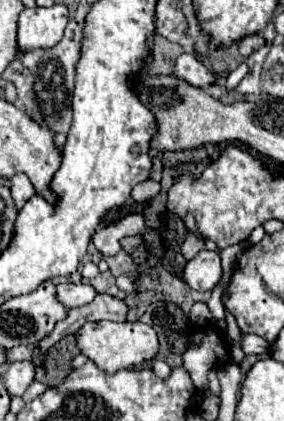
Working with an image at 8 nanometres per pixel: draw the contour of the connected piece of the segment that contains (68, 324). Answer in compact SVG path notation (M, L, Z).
M99 293L97 299L93 299L93 303L69 309L69 317L65 321L57 323L57 327L53 329L49 339L45 339L45 343L41 343L41 349L47 351L59 339L63 339L65 335L77 333L85 323L121 321L121 319L125 319L125 315L127 315L127 305L121 299L115 299L115 297Z

